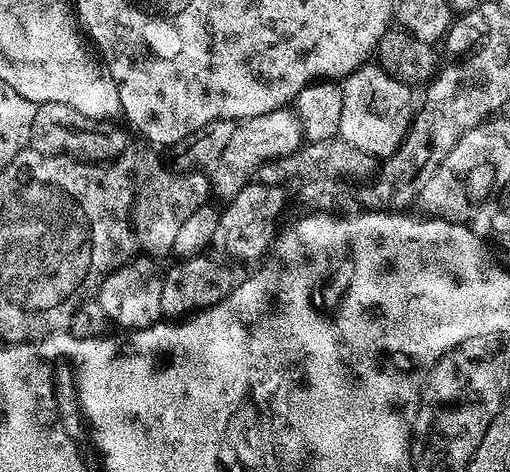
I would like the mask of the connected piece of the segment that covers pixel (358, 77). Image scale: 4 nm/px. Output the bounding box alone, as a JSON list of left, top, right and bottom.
[337,63,415,159]

